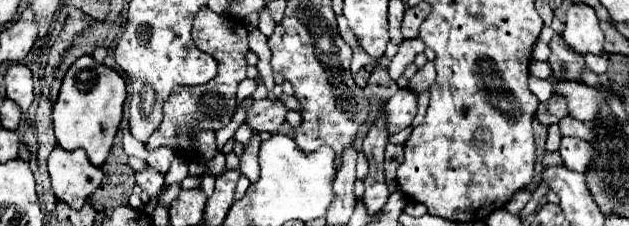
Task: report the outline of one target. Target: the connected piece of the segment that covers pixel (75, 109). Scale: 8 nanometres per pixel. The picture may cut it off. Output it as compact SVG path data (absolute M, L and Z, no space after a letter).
M80 57L66 73L58 101L54 105L54 133L58 145L66 151L84 149L92 165L102 167L112 147L114 135L122 121L122 109L126 101L126 83L124 79L104 63L94 61L94 57Z

